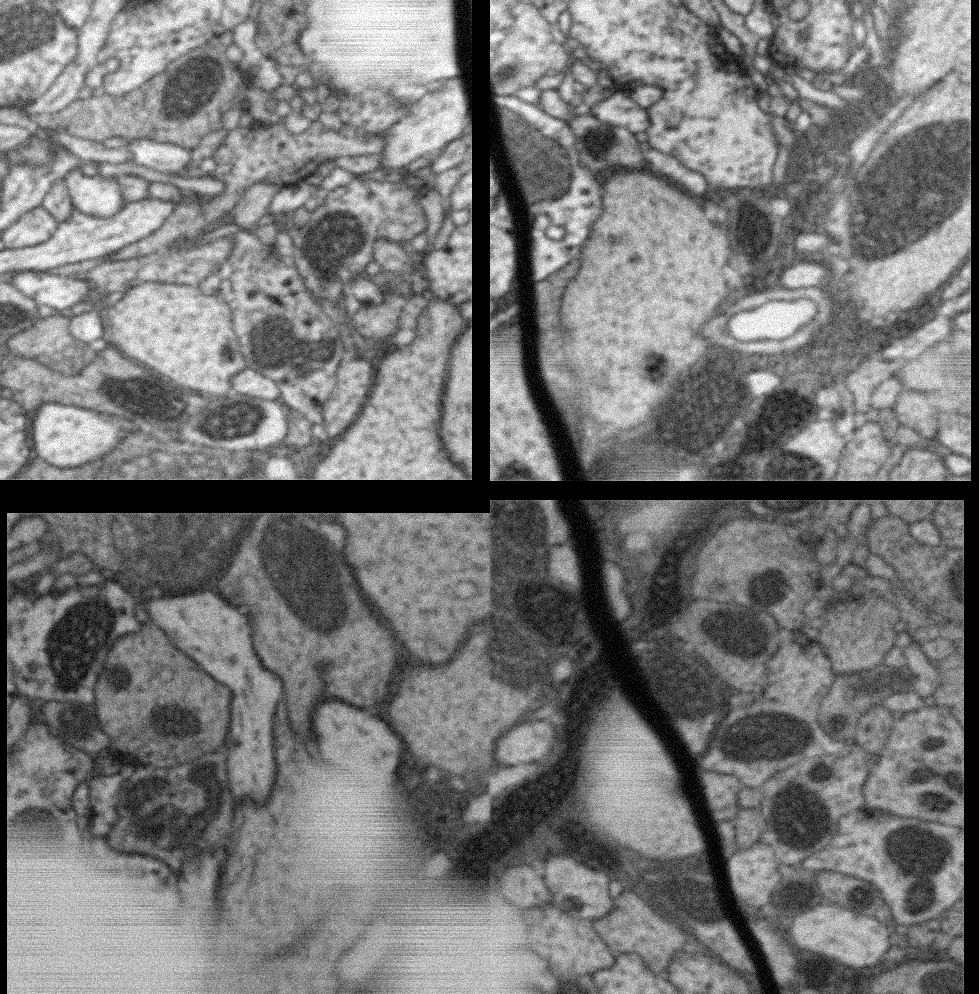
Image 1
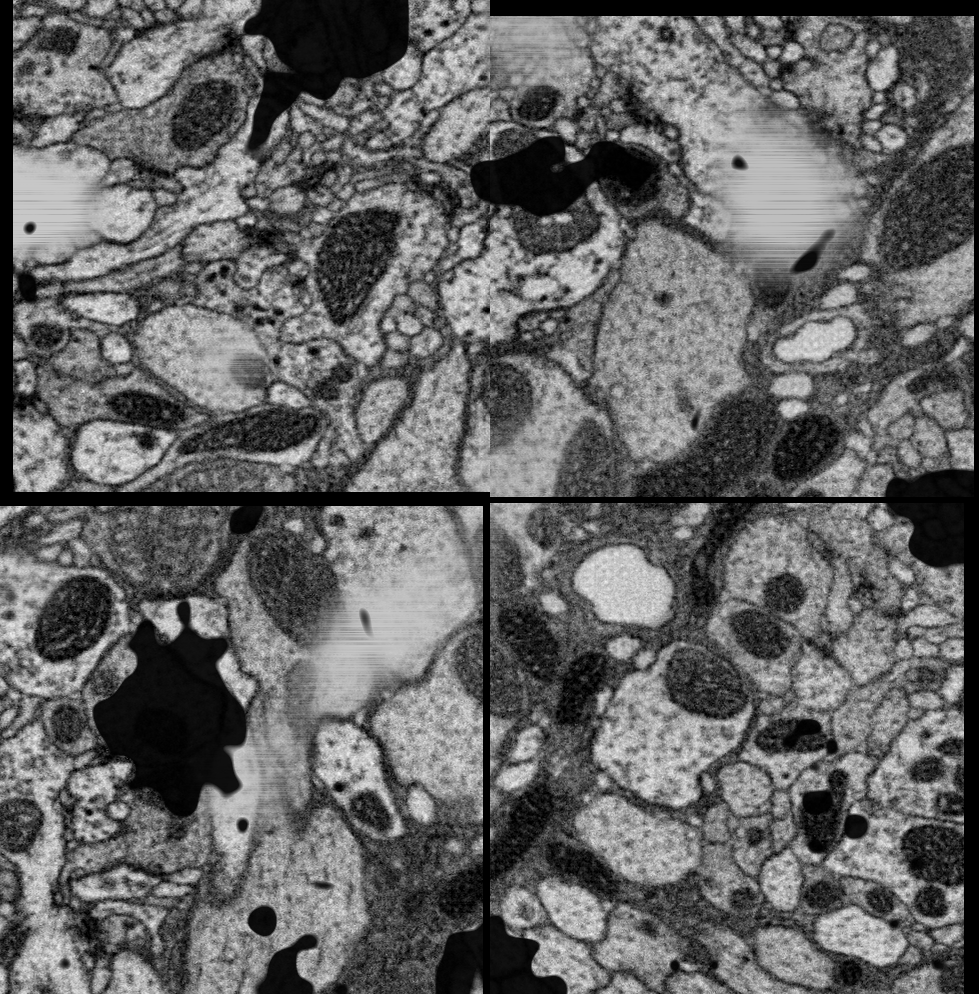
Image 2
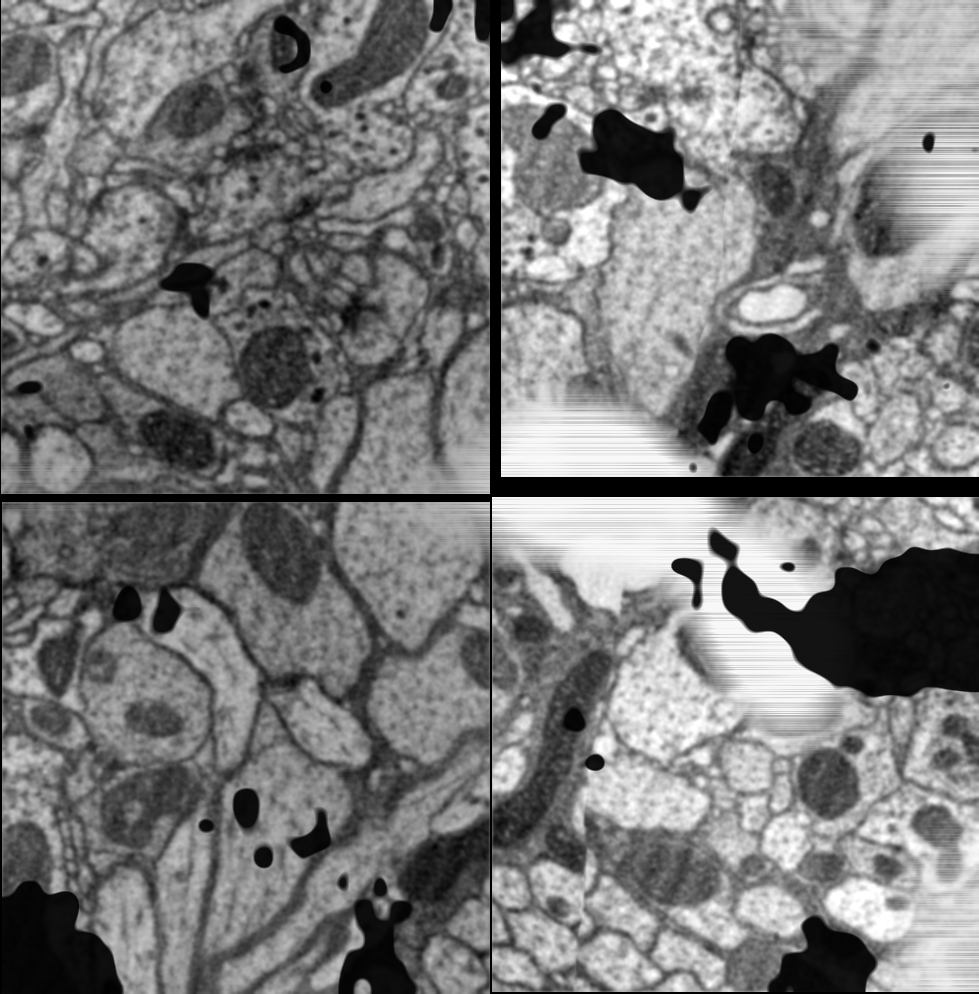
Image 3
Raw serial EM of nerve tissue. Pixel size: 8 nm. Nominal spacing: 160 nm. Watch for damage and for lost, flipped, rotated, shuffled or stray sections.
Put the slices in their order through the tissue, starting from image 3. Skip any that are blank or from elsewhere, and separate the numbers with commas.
3, 1, 2

